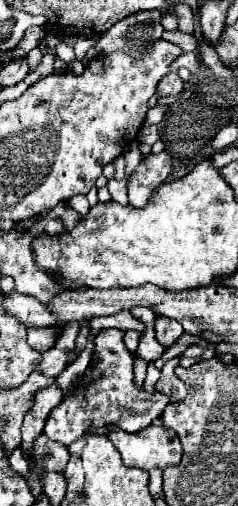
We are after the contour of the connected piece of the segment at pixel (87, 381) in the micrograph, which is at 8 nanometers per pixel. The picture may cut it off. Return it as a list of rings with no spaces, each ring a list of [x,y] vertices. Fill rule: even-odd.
[[[108,328],[96,336],[96,348],[92,352],[90,368],[84,372],[82,380],[74,388],[72,396],[64,398],[60,406],[52,410],[48,422],[44,426],[44,434],[64,446],[76,442],[88,428],[104,428],[104,426],[118,426],[124,432],[138,432],[150,426],[152,420],[160,418],[162,410],[168,404],[168,398],[158,390],[148,394],[134,386],[134,372],[132,372],[132,352],[124,346],[124,330]]]

